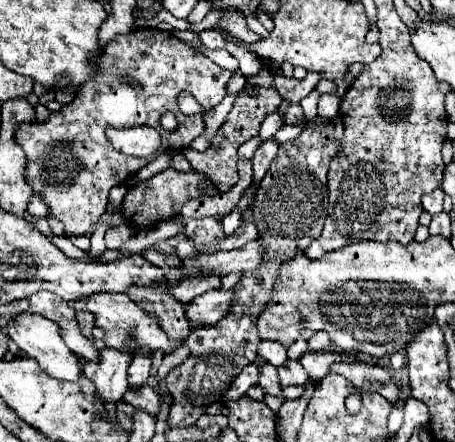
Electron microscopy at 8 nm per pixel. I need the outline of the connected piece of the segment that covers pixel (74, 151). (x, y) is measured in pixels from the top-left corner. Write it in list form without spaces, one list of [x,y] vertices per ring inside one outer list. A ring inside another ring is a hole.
[[[134,28],[124,36],[114,36],[104,46],[98,80],[86,82],[70,104],[50,114],[44,122],[20,124],[20,128],[16,128],[16,140],[20,140],[20,148],[24,148],[24,154],[28,156],[24,176],[28,176],[32,192],[48,206],[48,216],[64,224],[66,238],[88,234],[104,214],[110,188],[126,182],[142,166],[156,158],[128,158],[114,152],[104,134],[108,126],[132,128],[146,124],[160,128],[162,112],[174,112],[178,128],[172,132],[160,128],[162,152],[188,148],[192,140],[206,130],[204,114],[184,116],[176,106],[178,94],[188,90],[204,110],[212,110],[226,96],[230,78],[230,70],[224,70],[204,54],[194,52],[172,32],[158,28]],[[120,76],[132,76],[142,90],[120,82]]]

